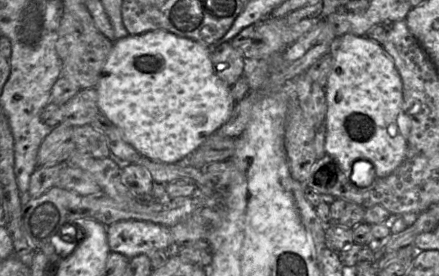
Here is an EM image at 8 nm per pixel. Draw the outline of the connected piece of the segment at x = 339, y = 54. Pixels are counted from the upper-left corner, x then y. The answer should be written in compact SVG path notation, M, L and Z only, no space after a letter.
M351 33L342 35L336 39L336 48L332 50L333 66L330 71L327 84L325 86L327 112L325 118L326 138L325 151L327 155L334 157L337 160L339 168L351 180L351 172L356 161L365 160L372 163L374 167L375 178L383 178L394 171L406 158L408 152L408 137L411 130L411 120L406 112L403 110L403 84L401 77L394 65L393 60L384 50L382 44L379 44L367 36L358 36Z

